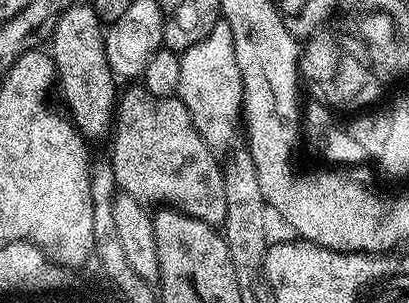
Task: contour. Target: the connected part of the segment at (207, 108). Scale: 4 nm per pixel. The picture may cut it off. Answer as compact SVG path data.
M217 21L202 41L180 55L182 74L178 77L178 98L184 102L192 124L204 142L213 149L227 148L237 138L236 123L241 122L244 86L234 53L234 33L230 25Z

